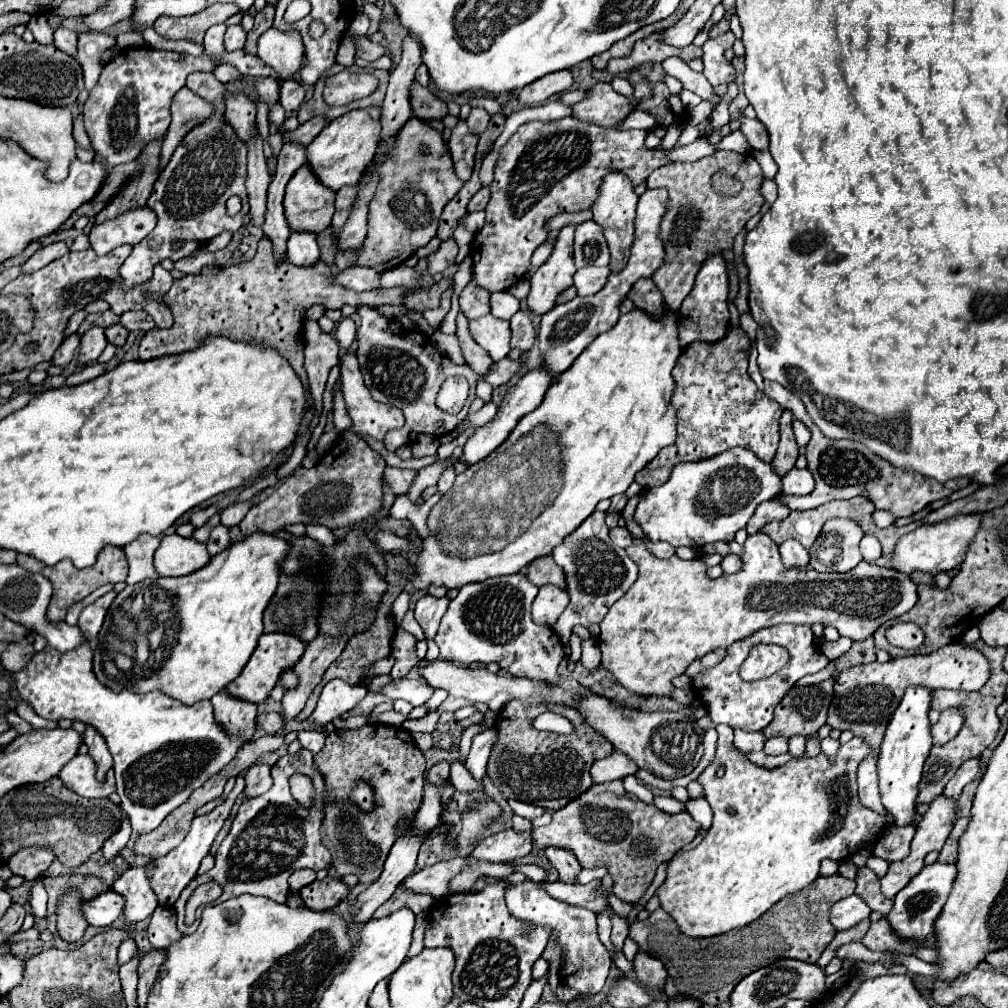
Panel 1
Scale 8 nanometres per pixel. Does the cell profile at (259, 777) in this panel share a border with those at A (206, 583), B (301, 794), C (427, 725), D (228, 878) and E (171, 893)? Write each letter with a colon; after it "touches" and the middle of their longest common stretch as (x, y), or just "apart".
A: apart
B: apart
C: apart
D: touches (266, 790)
E: touches (244, 783)

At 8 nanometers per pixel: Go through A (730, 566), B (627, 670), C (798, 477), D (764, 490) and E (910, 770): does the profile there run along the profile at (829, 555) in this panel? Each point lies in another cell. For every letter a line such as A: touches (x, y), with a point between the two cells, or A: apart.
A: apart
B: touches (833, 572)
C: apart
D: apart
E: apart

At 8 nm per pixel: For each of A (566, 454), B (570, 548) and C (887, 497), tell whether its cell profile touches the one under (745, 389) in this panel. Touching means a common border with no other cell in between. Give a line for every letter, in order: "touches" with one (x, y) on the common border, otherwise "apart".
A: touches (676, 417)
B: apart
C: touches (756, 384)

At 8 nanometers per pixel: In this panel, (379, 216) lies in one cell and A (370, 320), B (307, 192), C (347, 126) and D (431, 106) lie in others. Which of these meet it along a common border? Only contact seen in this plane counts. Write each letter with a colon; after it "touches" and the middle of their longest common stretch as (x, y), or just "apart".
A: apart
B: touches (334, 208)
C: touches (349, 185)
D: touches (419, 117)

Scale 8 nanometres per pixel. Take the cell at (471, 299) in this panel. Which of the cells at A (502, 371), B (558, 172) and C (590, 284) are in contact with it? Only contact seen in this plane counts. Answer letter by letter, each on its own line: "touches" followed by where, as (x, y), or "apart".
A: apart
B: touches (481, 287)
C: apart

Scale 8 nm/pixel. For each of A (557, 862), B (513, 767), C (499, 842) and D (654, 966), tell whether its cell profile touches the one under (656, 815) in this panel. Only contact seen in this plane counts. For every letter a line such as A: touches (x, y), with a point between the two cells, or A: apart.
A: touches (568, 849)
B: touches (575, 799)
C: touches (532, 840)
D: apart

